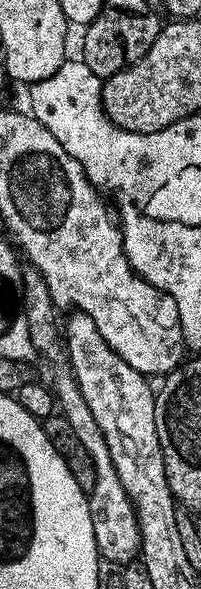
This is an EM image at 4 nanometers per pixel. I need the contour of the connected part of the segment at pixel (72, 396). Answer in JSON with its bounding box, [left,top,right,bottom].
[54,376,140,567]

